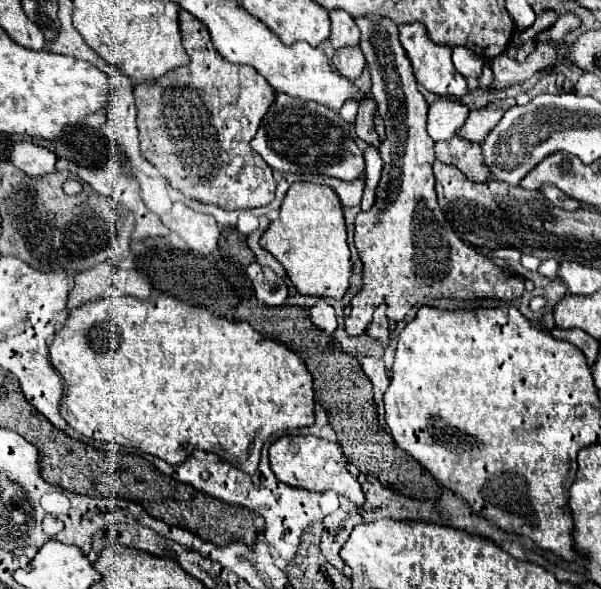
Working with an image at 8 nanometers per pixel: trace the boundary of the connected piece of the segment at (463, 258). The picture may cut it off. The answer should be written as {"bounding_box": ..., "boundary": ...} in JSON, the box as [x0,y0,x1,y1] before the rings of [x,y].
{"bounding_box":[345,16,525,336],"boundary":[[[365,16],[355,20],[361,30],[363,54],[369,64],[369,72],[373,78],[371,96],[379,106],[379,116],[387,126],[387,138],[379,146],[383,158],[383,176],[377,186],[377,200],[369,212],[359,212],[355,220],[355,246],[363,260],[363,290],[351,302],[351,314],[345,320],[345,330],[351,336],[359,336],[371,322],[373,312],[379,304],[387,304],[387,318],[405,318],[407,312],[421,304],[425,298],[499,298],[499,300],[515,300],[525,288],[523,280],[517,276],[505,276],[491,260],[477,254],[469,244],[465,244],[445,220],[435,192],[435,142],[427,134],[427,102],[417,88],[417,80],[411,72],[411,62],[407,60],[401,44],[397,26],[383,16]]]}

